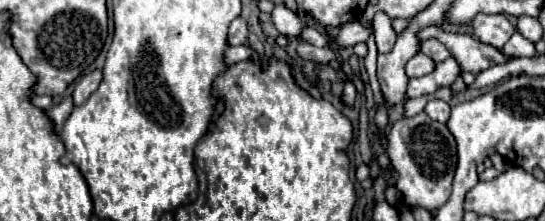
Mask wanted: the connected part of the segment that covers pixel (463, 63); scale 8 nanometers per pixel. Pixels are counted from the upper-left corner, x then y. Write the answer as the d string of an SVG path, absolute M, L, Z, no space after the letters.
M430 26L426 30L422 30L418 34L420 40L426 38L438 38L442 44L446 44L446 48L450 50L450 54L456 58L456 62L460 64L460 68L464 72L482 72L486 68L492 68L494 64L506 64L512 58L506 56L502 50L498 48L490 48L490 44L482 44L480 40L468 36L468 34L450 34L444 32L438 26Z

